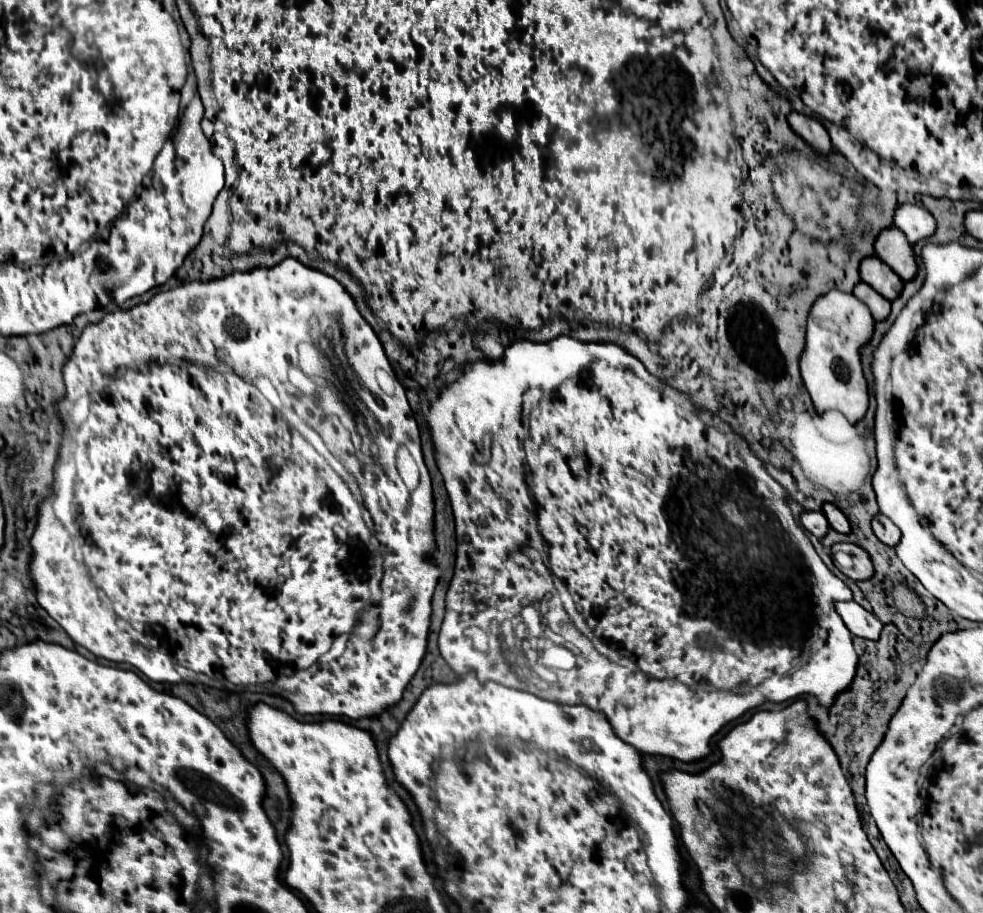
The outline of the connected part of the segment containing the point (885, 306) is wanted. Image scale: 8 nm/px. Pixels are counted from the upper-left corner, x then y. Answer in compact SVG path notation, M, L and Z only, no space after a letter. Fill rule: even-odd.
M859 281L855 285L853 295L857 295L857 299L861 299L869 307L869 311L871 311L875 321L883 321L891 311L891 303L885 297L881 297L875 289L871 289L867 283L863 283L863 281Z

